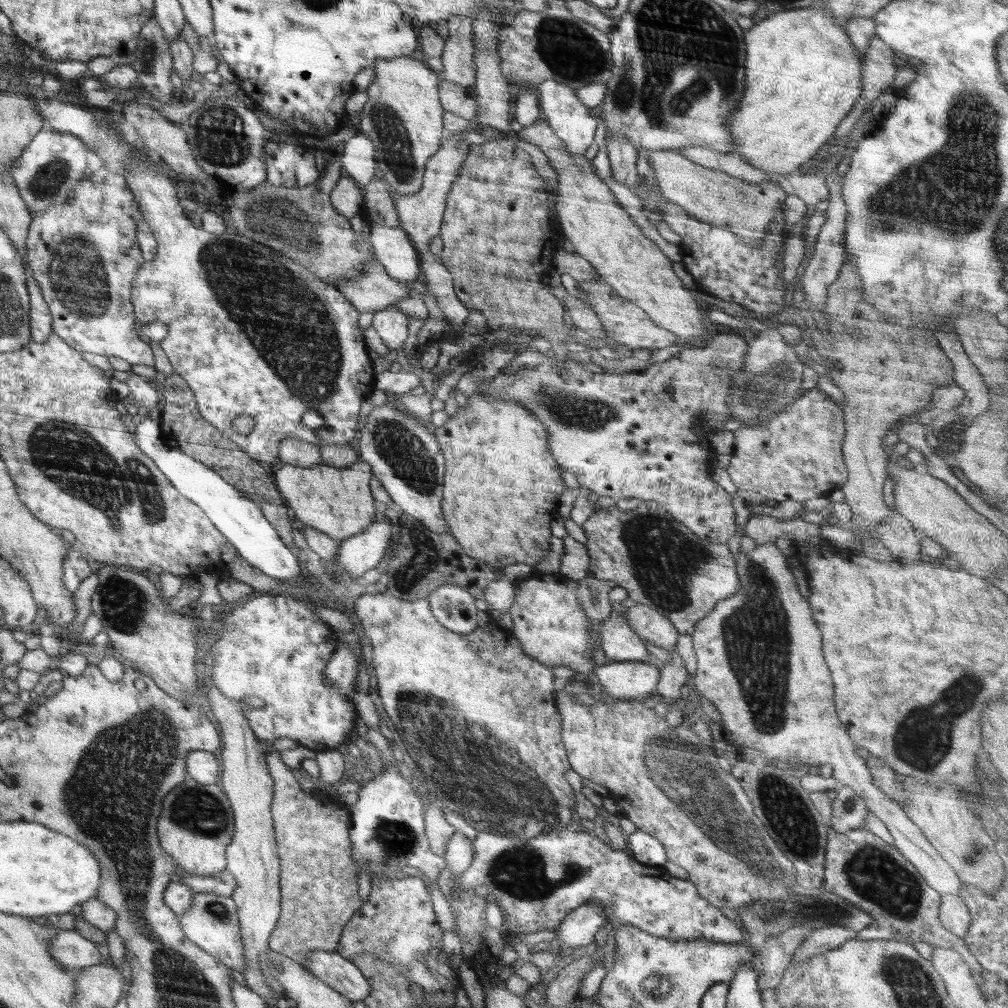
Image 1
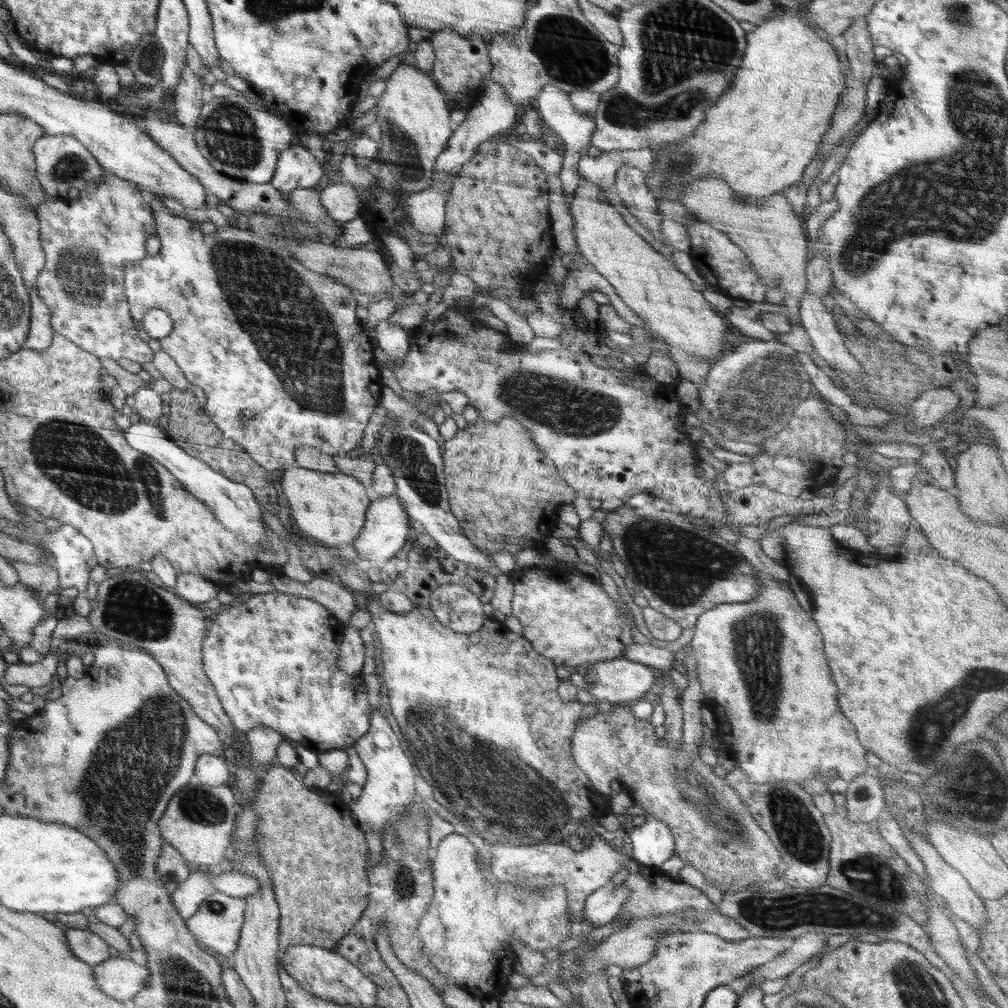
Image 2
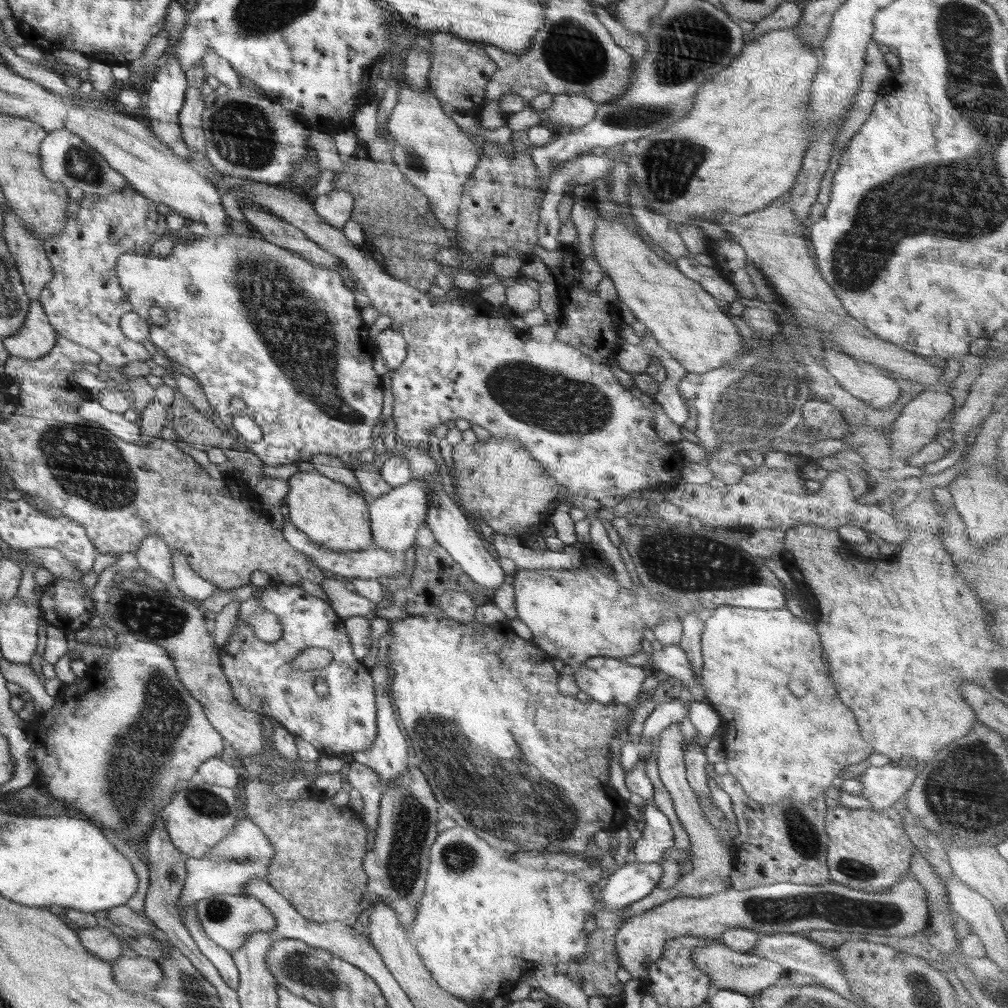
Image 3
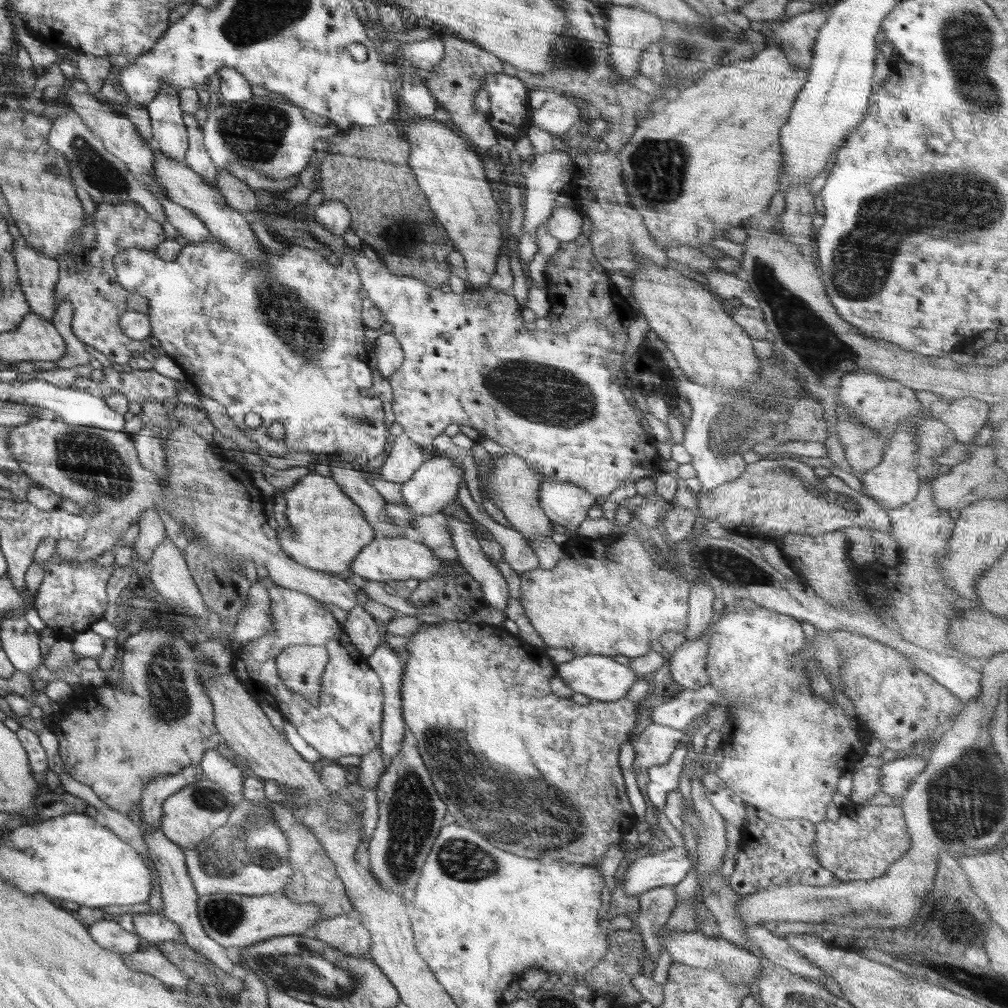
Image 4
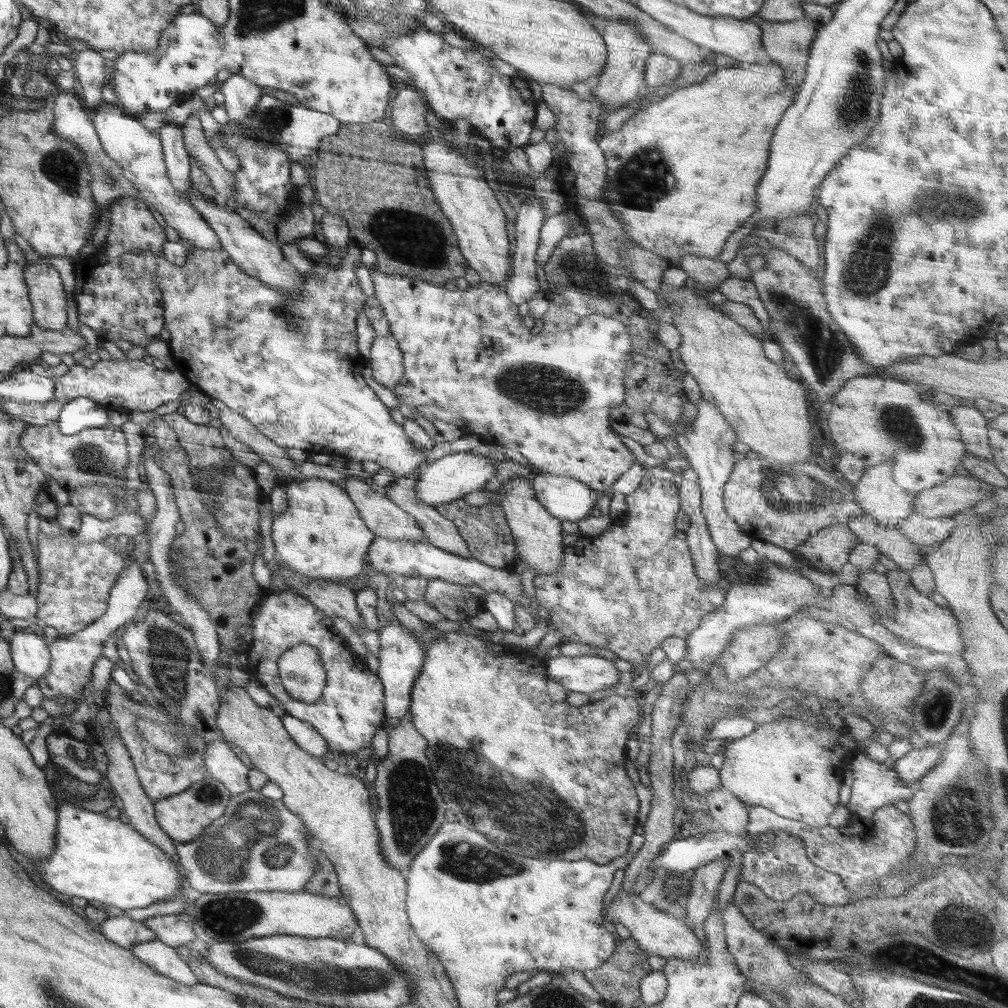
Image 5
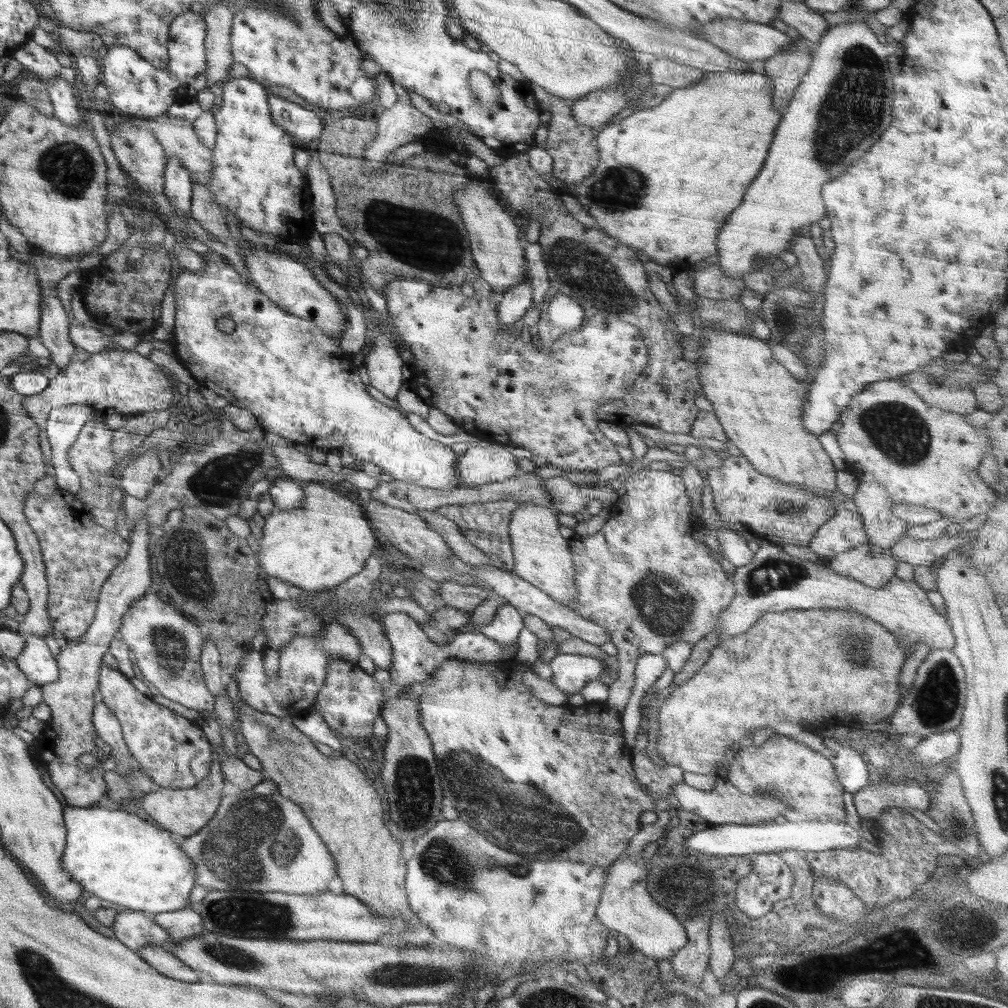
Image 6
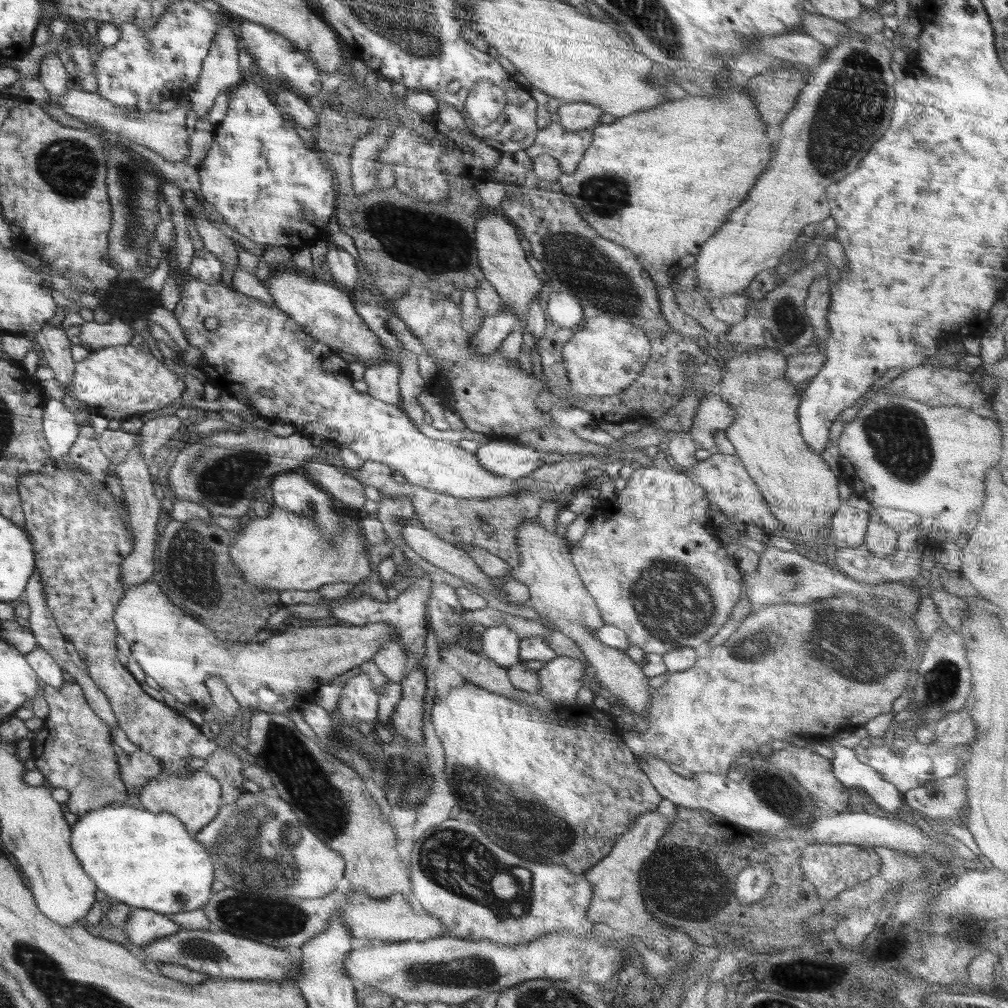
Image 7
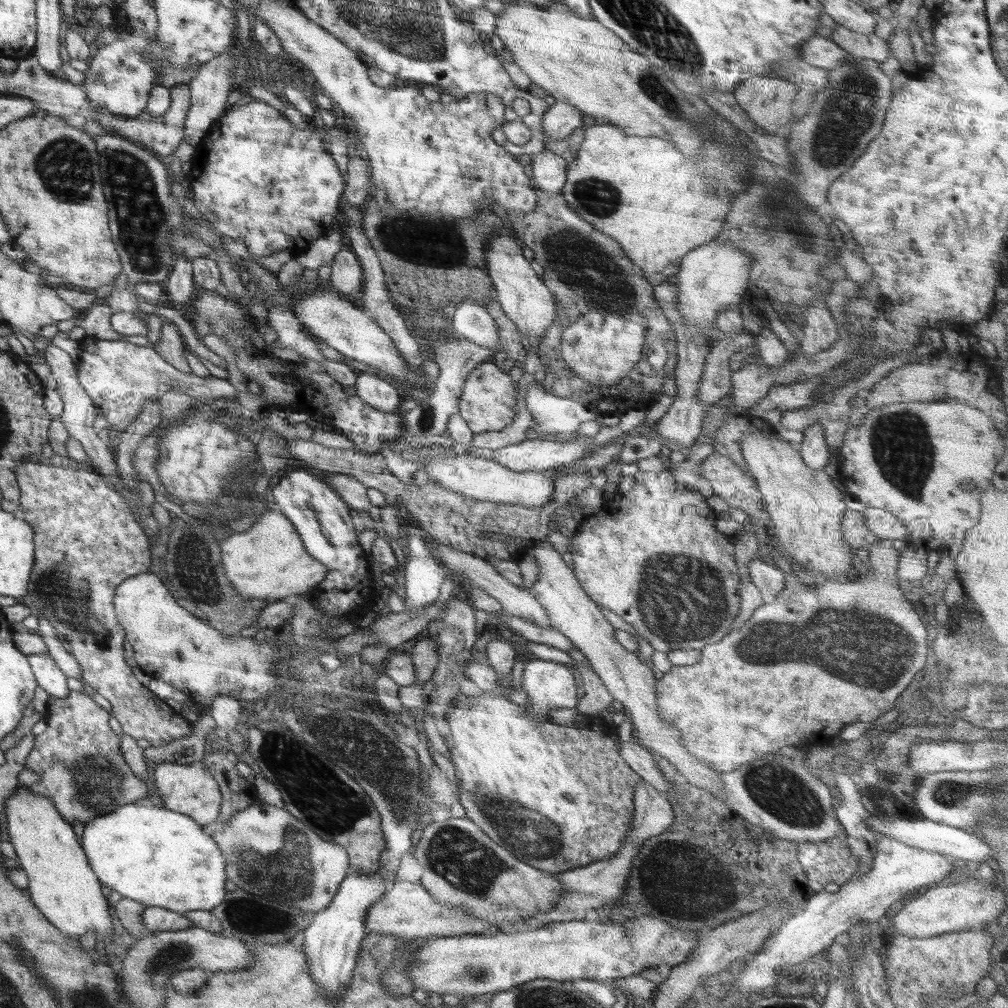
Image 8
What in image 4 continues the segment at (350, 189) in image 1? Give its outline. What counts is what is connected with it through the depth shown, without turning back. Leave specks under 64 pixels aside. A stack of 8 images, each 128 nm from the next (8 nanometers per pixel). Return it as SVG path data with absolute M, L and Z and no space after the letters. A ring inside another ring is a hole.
M341 200L323 201L313 210L312 214L325 231L330 231L339 237L343 236L351 223L351 214Z

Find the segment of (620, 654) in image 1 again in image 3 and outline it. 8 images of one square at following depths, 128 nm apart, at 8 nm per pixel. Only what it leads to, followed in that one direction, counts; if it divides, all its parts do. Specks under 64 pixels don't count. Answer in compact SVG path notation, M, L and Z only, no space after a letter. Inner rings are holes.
M678 645L654 648L651 653L640 651L620 659L621 662L647 668L649 662L656 670L663 670L668 676L679 678L688 686L694 700L706 701L705 690L700 680L695 680L693 670L685 652Z

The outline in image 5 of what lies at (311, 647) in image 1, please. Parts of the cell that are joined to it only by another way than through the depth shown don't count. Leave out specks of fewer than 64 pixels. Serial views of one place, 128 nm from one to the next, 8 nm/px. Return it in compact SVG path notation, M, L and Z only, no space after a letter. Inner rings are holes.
M287 589L278 594L271 593L250 626L253 641L244 669L284 704L286 713L309 722L326 741L329 755L338 757L340 752L350 755L370 747L376 730L384 728L386 714L382 681L377 673L362 666L360 658L352 653L344 637L334 629L332 621L323 610L317 609L297 593ZM302 643L310 645L318 654L326 674L321 699L312 704L294 700L285 691L277 666L277 660L283 652Z

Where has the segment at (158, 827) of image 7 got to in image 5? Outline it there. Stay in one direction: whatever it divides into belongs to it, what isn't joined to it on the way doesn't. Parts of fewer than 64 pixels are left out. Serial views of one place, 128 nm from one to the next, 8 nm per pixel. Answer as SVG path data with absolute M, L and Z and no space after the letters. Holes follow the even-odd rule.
M62 803L59 810L55 849L51 855L34 863L38 876L50 888L55 888L66 896L86 898L88 901L98 900L124 911L130 908L146 908L156 900L172 899L176 896L182 887L180 869L165 852L142 836L130 823L120 822L118 818L106 818L104 814L81 809L72 803Z

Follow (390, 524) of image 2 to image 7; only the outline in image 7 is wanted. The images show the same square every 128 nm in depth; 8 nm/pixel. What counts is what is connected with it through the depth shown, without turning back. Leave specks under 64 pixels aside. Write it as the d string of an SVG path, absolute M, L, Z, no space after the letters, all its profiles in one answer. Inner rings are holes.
M507 439L480 445L474 457L486 471L498 477L519 480L542 468L542 458L547 456L530 446Z

